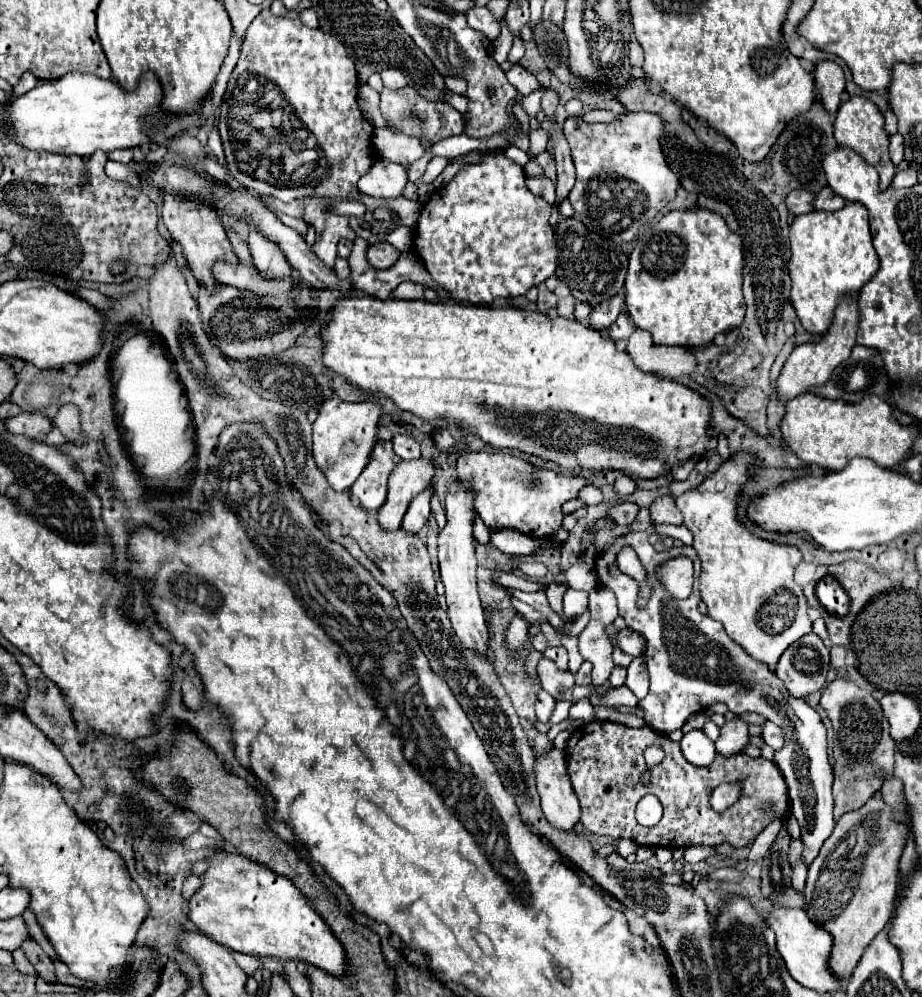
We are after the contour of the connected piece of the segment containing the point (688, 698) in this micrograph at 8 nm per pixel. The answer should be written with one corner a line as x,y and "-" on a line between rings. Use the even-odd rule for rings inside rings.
631,532
627,536
619,536
609,550
595,558
595,570
599,582
615,592
619,602
619,616
625,618
631,630
643,634
647,640
645,666
649,672
651,686
649,694
639,700
639,708
643,710
643,720
651,728
669,734
675,728
681,728
689,716
703,712
709,704
723,702
733,714
759,712
785,730
785,748
775,754
775,764
789,786
789,804
801,826
801,860
805,866
809,866
835,828
831,796
833,770
827,758
825,726
819,714
805,700
791,698
789,692
783,688
781,680
777,680
775,672
765,668
765,664
757,664
757,660
749,660
749,654
737,648
733,640
729,640
725,628
717,620
697,610
697,604
701,602
701,560
697,558
691,546
655,550
649,542
647,532
-
623,546
629,546
637,552
643,566
647,568
649,582
653,584
653,596
645,608
637,608
637,582
617,568
617,554
-
677,556
687,556
693,560
693,590
691,596
685,600
669,596
661,588
661,584
655,582
655,570

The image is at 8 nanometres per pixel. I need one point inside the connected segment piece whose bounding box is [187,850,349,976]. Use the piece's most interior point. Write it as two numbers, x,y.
243,905

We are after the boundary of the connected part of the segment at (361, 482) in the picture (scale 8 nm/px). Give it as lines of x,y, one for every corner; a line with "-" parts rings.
379,440
377,448
373,450
373,460
369,462
369,468
365,468
365,472
349,490
365,510
377,512
385,504
387,478
399,462
401,458
393,452
393,444

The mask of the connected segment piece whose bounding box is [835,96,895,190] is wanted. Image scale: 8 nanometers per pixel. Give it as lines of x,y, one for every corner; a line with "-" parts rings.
855,96
841,104
841,108
837,110
837,116
835,116
835,140
839,146
857,150
859,156
879,172
881,190
887,190
891,186
893,176
895,176
895,164
891,162
889,152
887,152
889,134
883,128
883,116
881,116
879,108
869,98

